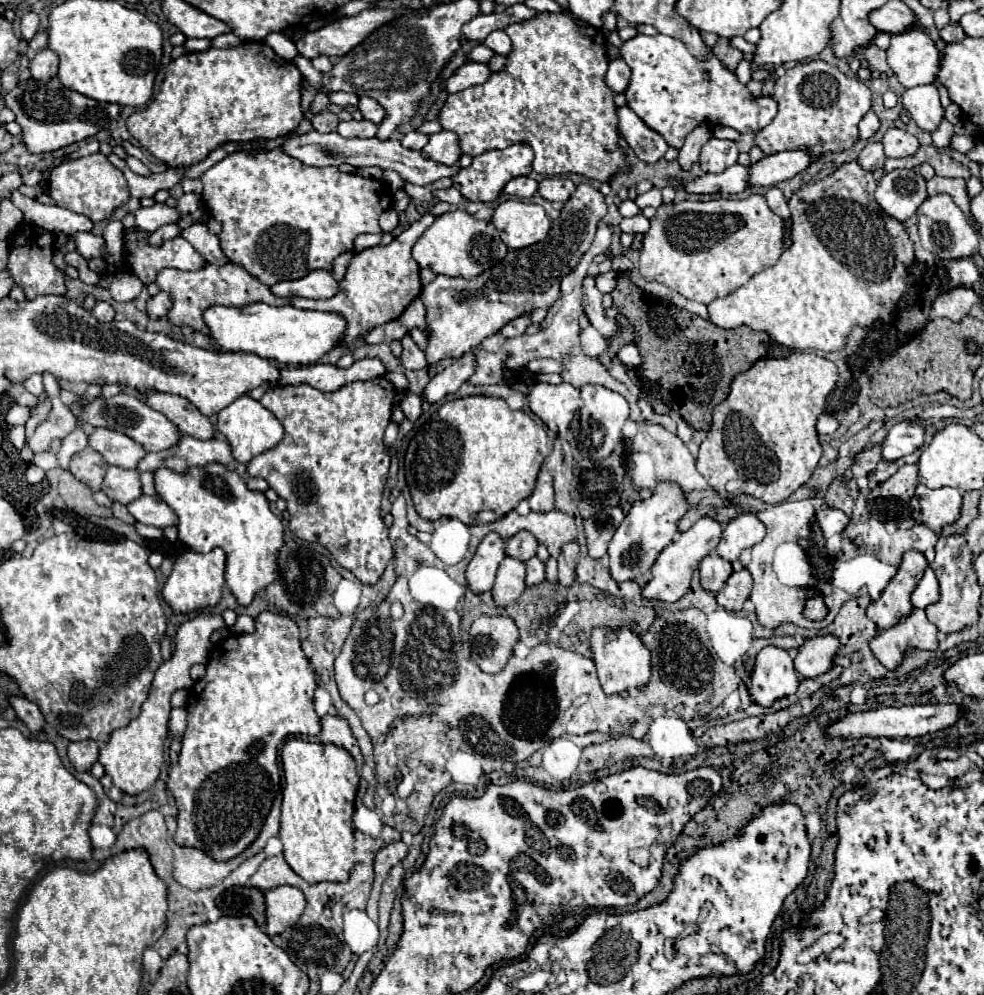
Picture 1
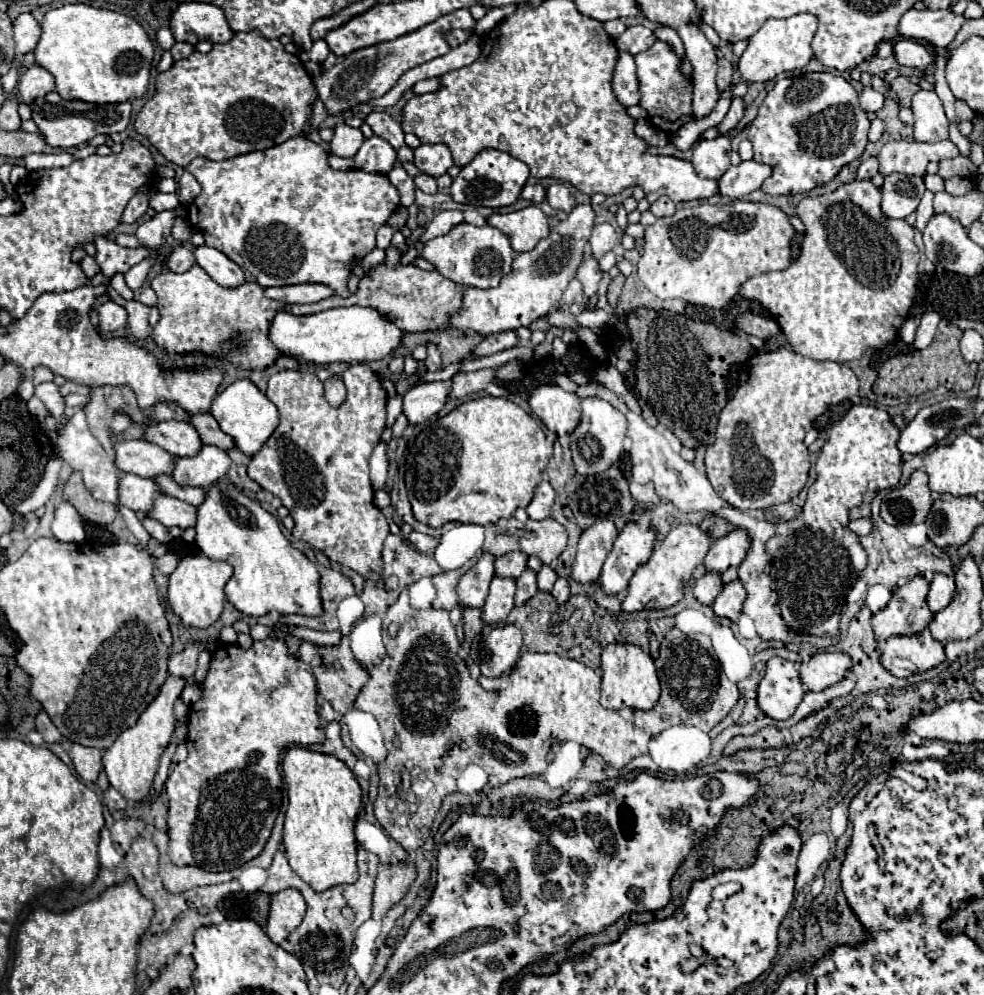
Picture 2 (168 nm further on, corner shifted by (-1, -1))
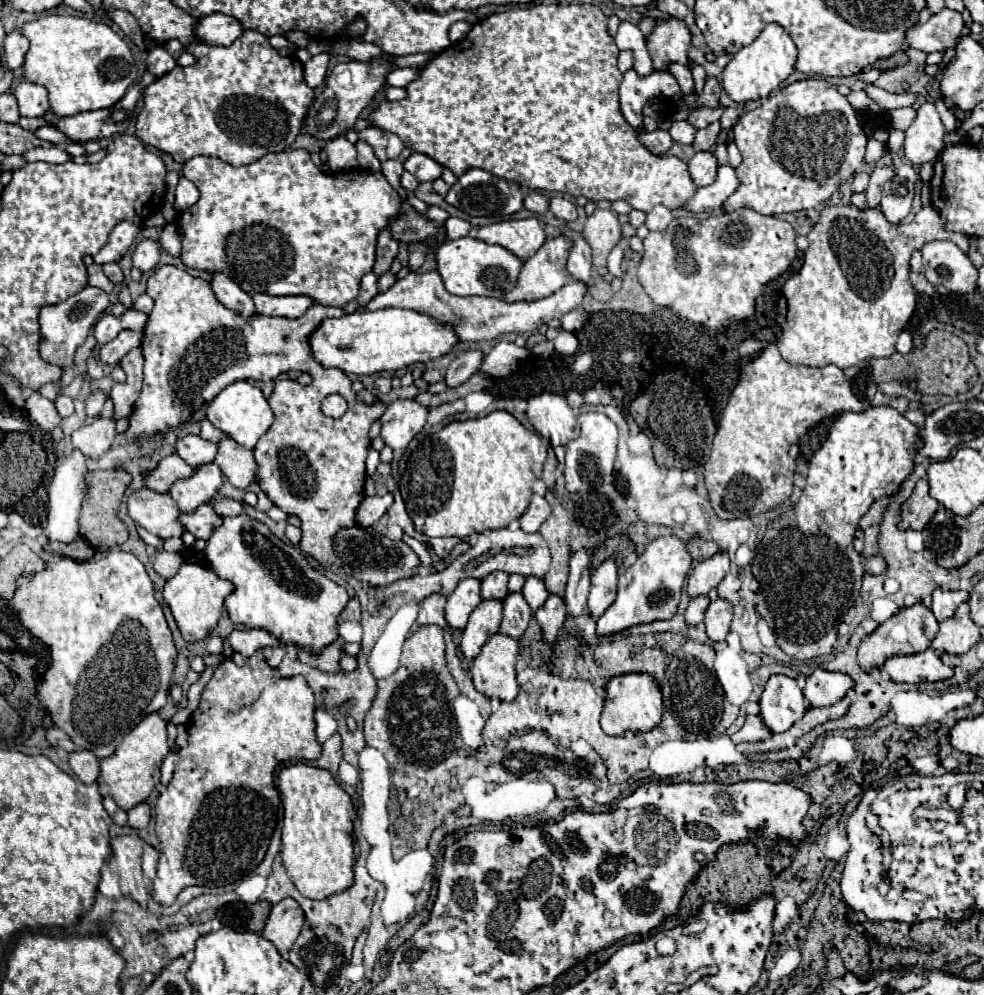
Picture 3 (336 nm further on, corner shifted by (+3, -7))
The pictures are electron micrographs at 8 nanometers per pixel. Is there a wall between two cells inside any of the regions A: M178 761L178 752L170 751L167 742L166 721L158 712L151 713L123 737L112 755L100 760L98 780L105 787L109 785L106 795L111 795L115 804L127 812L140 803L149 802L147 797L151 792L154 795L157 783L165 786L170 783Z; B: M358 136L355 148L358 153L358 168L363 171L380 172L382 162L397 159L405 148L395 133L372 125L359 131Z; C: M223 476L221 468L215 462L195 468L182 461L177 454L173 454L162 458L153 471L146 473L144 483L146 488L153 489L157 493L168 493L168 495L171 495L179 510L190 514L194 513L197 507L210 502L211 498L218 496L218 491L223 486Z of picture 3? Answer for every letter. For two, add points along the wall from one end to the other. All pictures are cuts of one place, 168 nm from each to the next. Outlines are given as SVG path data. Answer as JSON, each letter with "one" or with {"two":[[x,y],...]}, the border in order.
{"A":{"two":[[170,751],[164,757],[159,767],[160,781]]},"B":{"two":[[359,140],[363,140],[381,162]]},"C":{"two":[[197,468],[187,478],[180,478],[168,490],[168,493]]}}

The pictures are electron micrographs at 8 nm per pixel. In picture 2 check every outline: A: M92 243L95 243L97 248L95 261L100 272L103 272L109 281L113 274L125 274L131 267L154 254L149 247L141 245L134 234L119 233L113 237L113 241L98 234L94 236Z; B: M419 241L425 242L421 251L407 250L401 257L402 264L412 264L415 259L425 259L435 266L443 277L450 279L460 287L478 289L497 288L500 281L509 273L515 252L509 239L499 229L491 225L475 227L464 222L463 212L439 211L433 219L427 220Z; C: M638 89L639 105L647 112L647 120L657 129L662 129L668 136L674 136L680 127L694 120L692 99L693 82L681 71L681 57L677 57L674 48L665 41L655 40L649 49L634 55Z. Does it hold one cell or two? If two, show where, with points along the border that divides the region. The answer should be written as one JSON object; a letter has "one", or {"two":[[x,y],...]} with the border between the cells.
{"A":{"two":[[113,240],[116,244],[125,247],[135,247],[139,243]]},"B":{"two":[[463,222],[455,224],[445,234],[434,236],[425,242]]},"C":"one"}

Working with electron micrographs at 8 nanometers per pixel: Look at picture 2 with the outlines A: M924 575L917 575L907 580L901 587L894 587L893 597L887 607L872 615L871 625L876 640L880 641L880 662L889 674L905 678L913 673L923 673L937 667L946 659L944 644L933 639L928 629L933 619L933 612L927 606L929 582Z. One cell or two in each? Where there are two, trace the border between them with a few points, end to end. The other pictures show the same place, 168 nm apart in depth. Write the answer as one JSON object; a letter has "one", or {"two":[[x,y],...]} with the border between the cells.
{"A":{"two":[[927,628],[912,634],[893,634],[880,641]]}}

